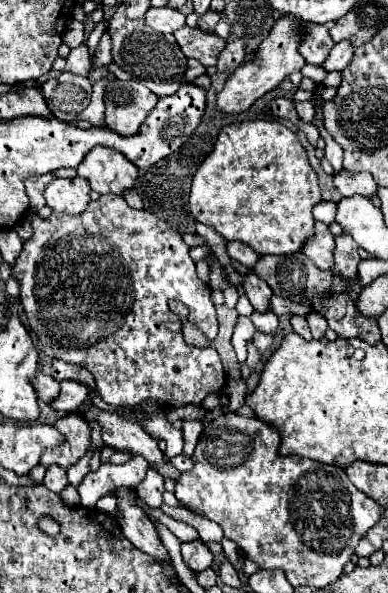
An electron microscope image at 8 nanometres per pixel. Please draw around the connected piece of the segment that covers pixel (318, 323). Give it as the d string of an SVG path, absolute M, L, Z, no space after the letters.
M313 312L313 314L307 314L307 322L309 322L309 328L311 328L313 338L315 338L315 340L323 338L323 334L325 334L325 330L327 330L325 318L321 318L321 316L317 316L317 312Z

